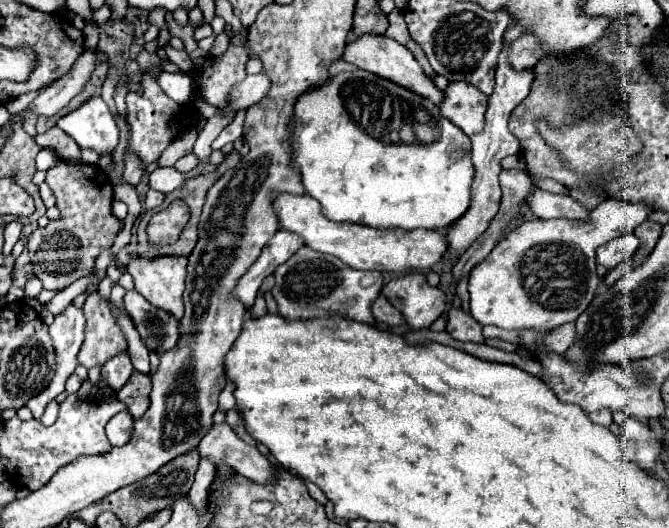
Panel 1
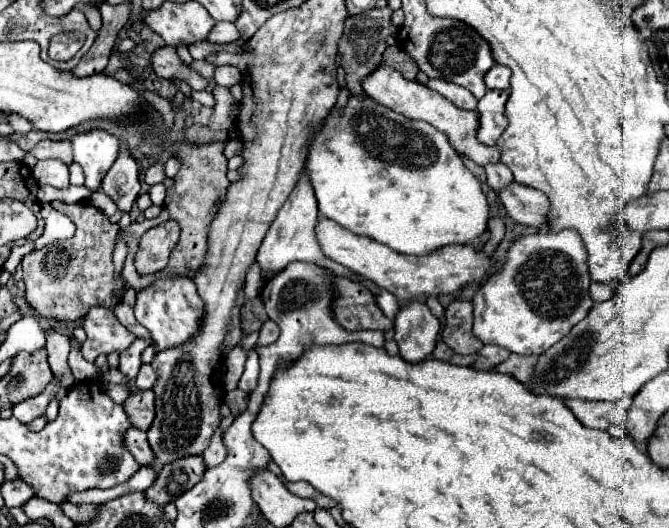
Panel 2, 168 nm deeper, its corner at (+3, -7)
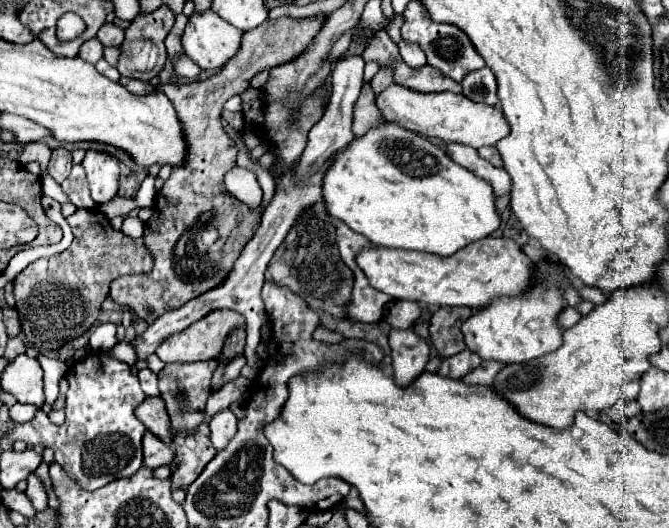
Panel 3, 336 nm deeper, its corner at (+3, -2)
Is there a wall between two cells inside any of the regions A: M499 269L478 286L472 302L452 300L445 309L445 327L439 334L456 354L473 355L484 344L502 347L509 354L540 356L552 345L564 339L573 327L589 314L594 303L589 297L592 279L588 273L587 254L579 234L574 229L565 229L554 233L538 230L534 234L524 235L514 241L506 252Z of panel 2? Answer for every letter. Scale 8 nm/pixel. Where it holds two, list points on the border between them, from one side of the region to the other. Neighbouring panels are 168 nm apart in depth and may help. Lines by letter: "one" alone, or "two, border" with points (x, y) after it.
A: two, border (472, 302), (473, 321), (471, 331), (484, 343)

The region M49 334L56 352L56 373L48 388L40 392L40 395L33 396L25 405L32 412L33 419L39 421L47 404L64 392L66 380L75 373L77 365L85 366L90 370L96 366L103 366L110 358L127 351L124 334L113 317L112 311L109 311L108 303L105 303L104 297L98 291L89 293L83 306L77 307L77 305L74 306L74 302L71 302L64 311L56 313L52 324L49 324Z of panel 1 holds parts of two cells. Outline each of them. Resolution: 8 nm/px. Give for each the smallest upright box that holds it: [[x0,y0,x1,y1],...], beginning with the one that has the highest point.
[[77,291,127,370],[25,302,85,421]]

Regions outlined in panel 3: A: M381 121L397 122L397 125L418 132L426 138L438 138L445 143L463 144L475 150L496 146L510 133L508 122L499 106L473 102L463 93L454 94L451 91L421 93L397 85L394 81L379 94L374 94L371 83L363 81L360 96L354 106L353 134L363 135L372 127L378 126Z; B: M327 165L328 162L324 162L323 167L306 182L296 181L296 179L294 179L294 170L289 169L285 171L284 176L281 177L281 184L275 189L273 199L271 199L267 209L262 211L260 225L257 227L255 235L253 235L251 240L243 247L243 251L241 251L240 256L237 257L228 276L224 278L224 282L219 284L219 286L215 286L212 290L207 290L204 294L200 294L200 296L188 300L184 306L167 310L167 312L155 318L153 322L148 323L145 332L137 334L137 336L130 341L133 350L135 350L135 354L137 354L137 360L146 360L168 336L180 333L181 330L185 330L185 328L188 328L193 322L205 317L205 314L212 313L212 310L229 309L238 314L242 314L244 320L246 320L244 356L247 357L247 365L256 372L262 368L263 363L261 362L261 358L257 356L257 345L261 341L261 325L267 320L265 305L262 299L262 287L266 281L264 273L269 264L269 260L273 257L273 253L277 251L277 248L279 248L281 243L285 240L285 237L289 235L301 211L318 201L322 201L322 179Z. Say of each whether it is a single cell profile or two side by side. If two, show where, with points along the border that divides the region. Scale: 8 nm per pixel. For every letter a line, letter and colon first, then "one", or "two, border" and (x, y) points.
A: two, border (376, 94), (374, 105), (384, 120)
B: one

